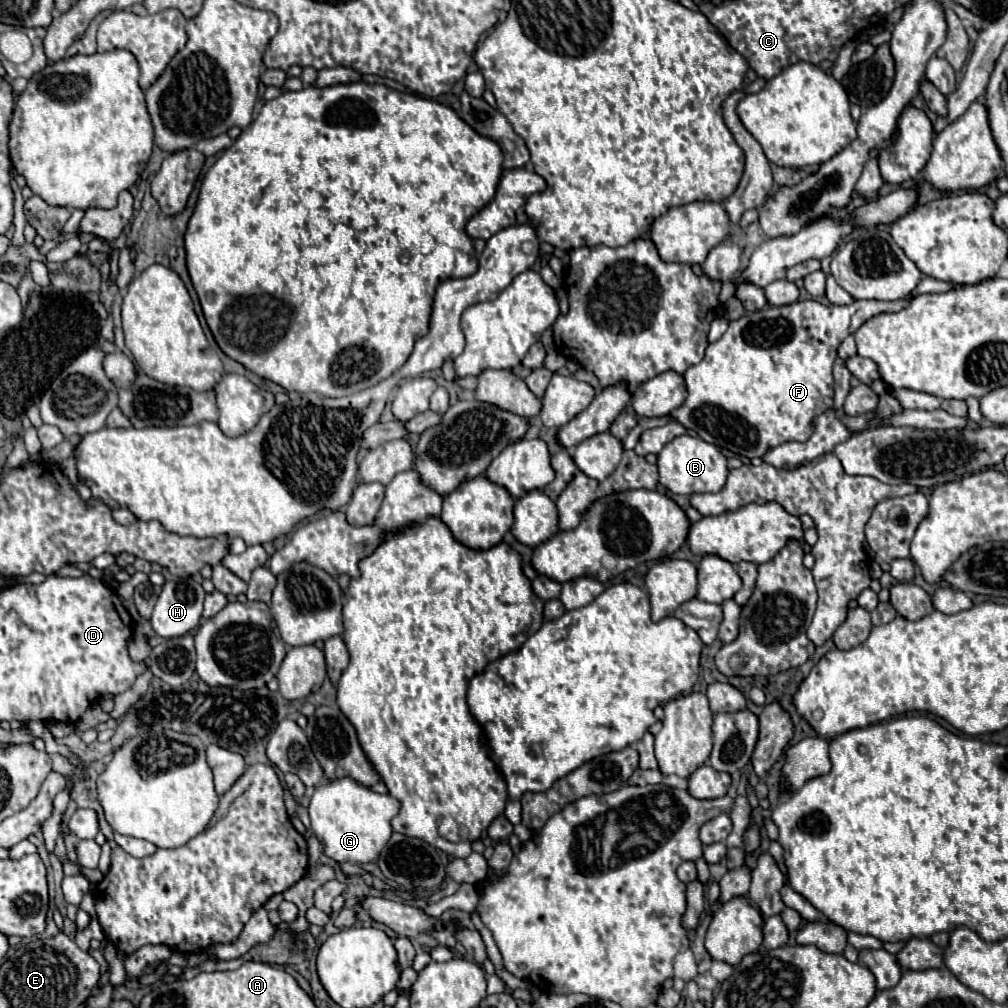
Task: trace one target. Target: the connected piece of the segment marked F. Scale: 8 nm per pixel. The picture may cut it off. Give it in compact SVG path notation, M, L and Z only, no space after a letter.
M804 300L746 314L740 320L730 322L720 340L708 344L706 356L700 364L686 370L684 380L688 396L684 404L672 412L672 418L686 430L694 430L702 440L748 460L764 456L766 450L778 446L780 442L806 442L814 432L814 418L832 408L832 366L840 342L856 332L870 316L876 316L878 312L894 312L906 304L908 300L854 300L850 306L822 306L816 300Z

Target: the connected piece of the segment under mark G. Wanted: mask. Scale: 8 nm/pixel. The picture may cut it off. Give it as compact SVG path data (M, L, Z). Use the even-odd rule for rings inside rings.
M346 778L346 780L334 780L334 782L318 786L310 798L308 812L310 812L310 820L312 820L312 828L316 832L316 838L322 842L326 856L330 856L336 862L370 864L370 862L378 860L382 848L386 846L386 840L390 840L390 834L392 834L390 822L400 812L400 802L388 794L376 794L376 792L356 784L354 780Z

